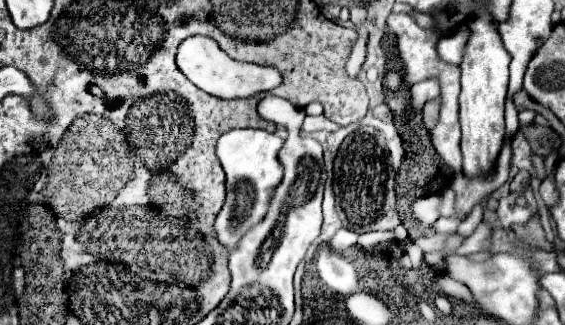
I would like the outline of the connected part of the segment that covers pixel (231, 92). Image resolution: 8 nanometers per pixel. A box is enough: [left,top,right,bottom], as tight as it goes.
[176,36,282,100]

